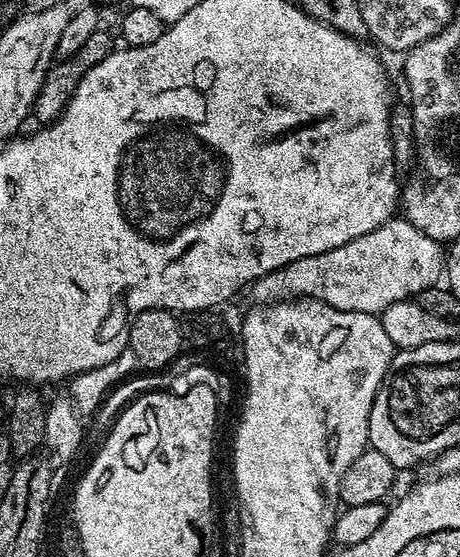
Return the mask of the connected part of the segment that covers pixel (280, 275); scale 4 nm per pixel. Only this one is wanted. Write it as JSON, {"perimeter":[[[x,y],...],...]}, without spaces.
{"perimeter":[[[394,218],[371,230],[371,234],[363,234],[335,250],[327,250],[323,254],[315,254],[307,258],[299,258],[290,264],[284,264],[279,270],[269,272],[254,280],[251,285],[254,301],[276,302],[290,298],[308,298],[322,300],[333,308],[348,312],[371,312],[380,314],[387,306],[395,302],[412,300],[423,290],[434,287],[443,276],[443,248],[440,243],[427,234],[419,231],[413,223],[404,218]]]}

